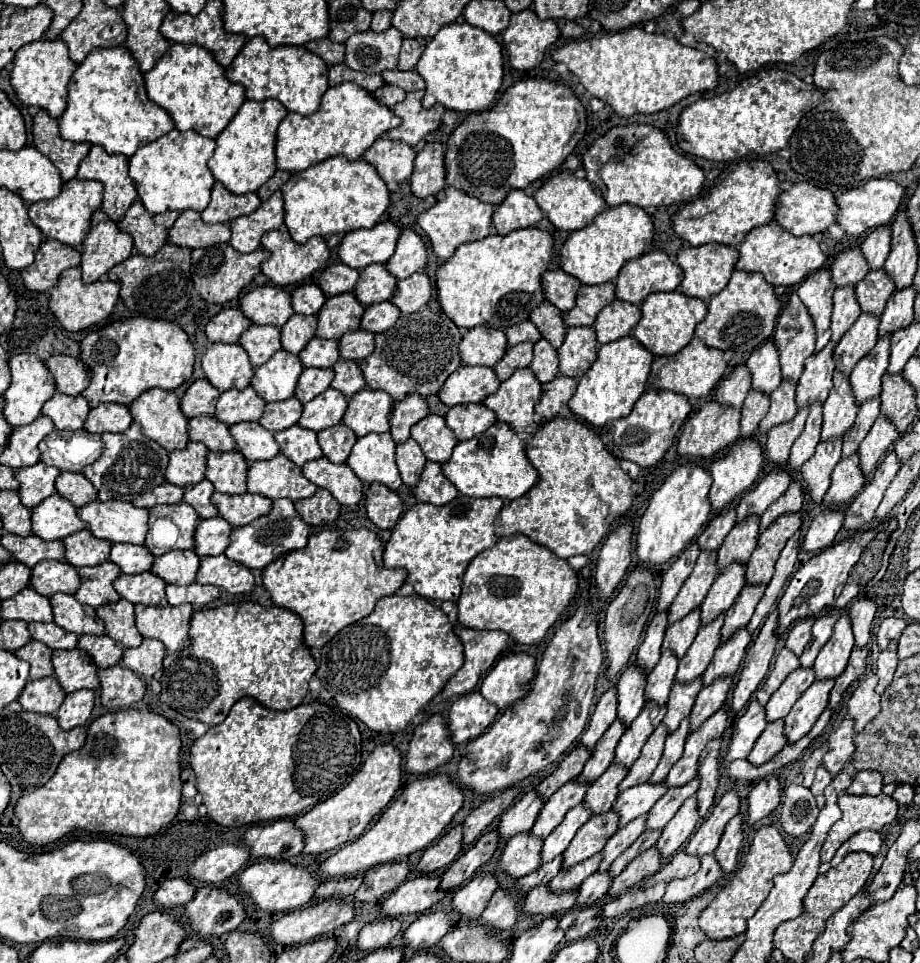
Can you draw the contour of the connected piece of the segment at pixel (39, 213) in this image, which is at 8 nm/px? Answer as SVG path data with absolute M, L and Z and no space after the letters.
M71 179L63 183L63 191L59 197L49 201L37 201L29 205L29 217L31 221L43 231L43 235L57 239L71 247L81 247L85 241L85 235L91 229L91 215L95 209L101 207L103 201L103 183L101 181L81 181Z

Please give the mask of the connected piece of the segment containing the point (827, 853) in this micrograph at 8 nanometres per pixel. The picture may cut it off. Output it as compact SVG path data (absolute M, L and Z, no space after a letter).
M881 793L877 797L841 795L839 809L843 811L843 817L831 827L831 831L823 843L823 849L821 849L823 863L831 861L835 855L835 849L843 841L853 837L857 831L863 831L863 829L881 831L885 825L891 825L899 815L899 803L885 793Z

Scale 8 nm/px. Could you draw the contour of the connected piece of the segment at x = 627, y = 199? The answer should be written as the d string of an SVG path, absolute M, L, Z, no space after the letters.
M619 125L609 129L583 155L583 165L587 171L587 179L601 189L609 207L629 203L629 205L647 209L647 207L661 207L661 205L673 205L673 203L689 203L699 197L703 181L705 181L703 169L695 165L691 157L677 153L671 147L669 137L661 129L651 125Z

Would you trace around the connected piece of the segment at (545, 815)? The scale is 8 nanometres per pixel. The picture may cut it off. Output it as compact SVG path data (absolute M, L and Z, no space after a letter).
M569 781L565 783L557 793L551 795L549 801L545 801L543 809L539 811L539 817L533 825L533 829L529 831L531 837L539 837L539 839L545 839L547 835L553 833L553 829L563 821L565 813L573 807L573 805L579 805L585 797L585 791L587 791L589 785L581 785L577 781Z

